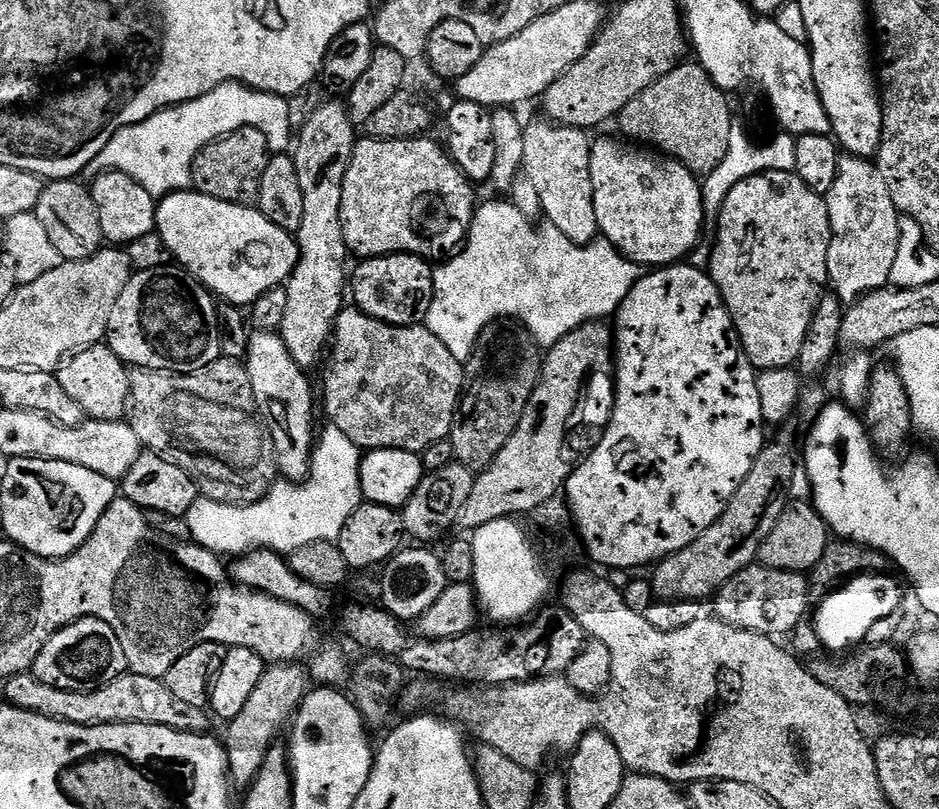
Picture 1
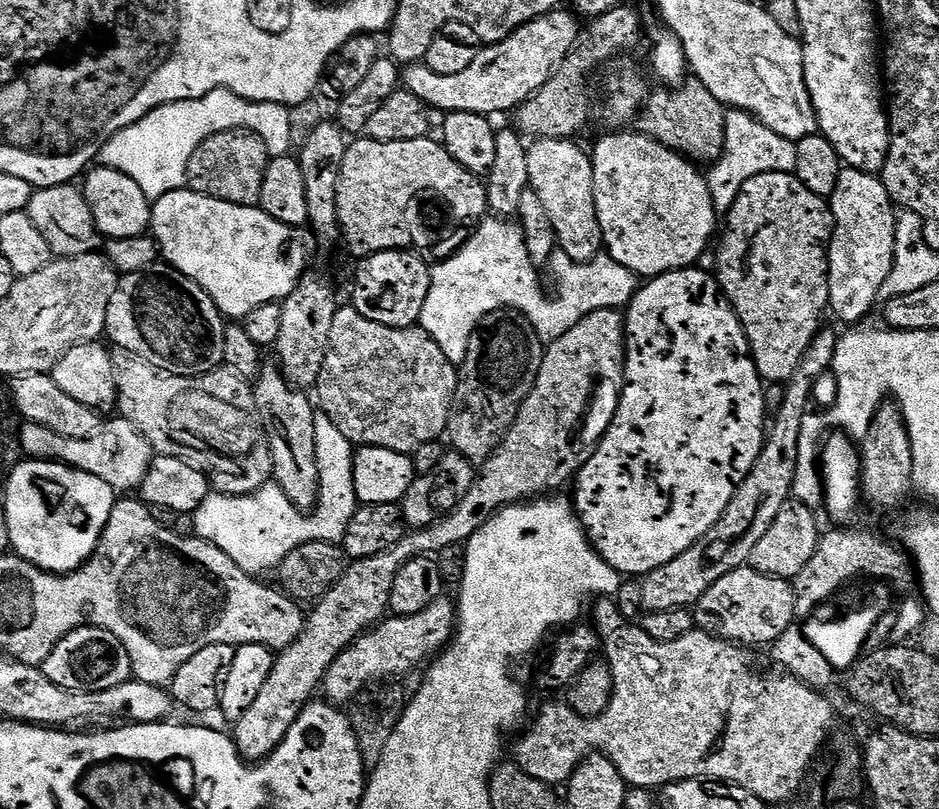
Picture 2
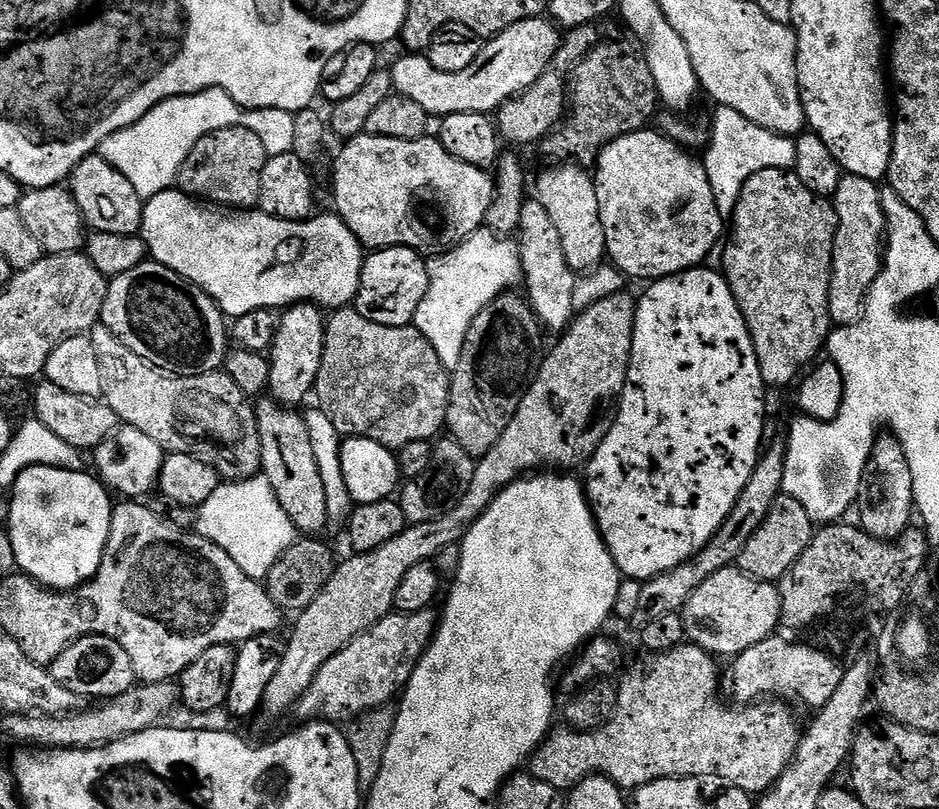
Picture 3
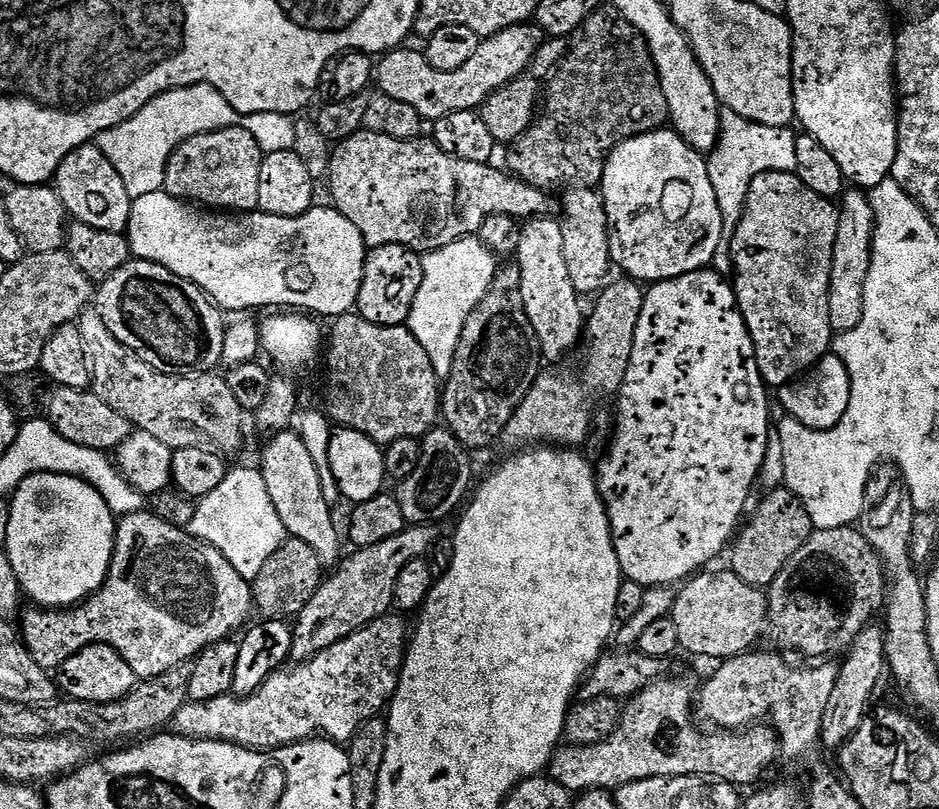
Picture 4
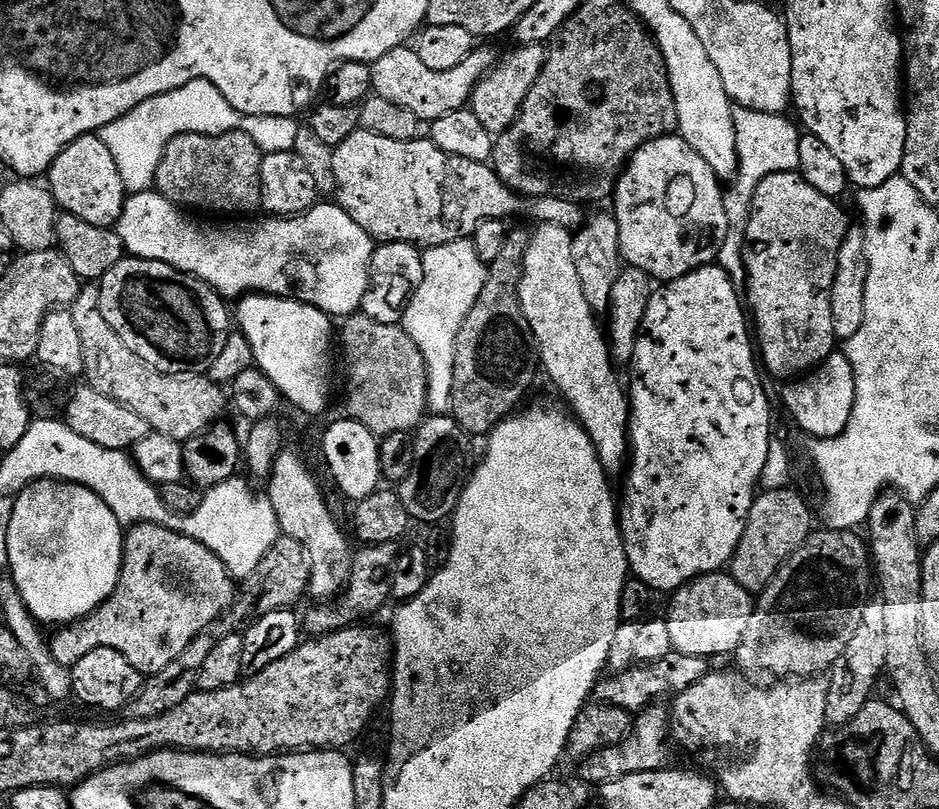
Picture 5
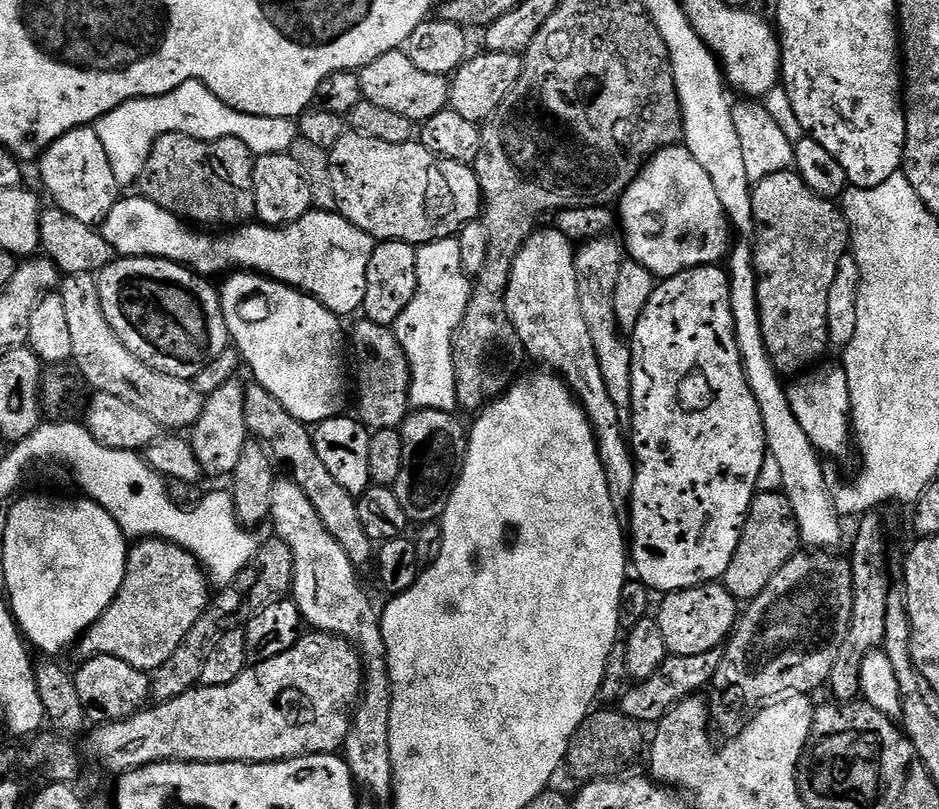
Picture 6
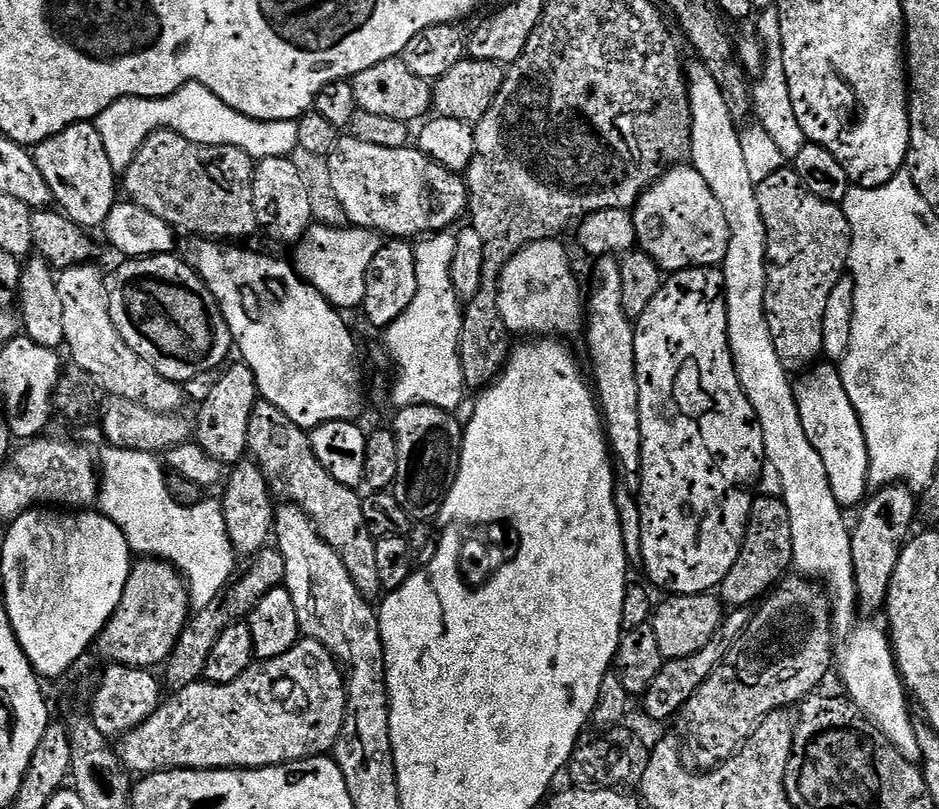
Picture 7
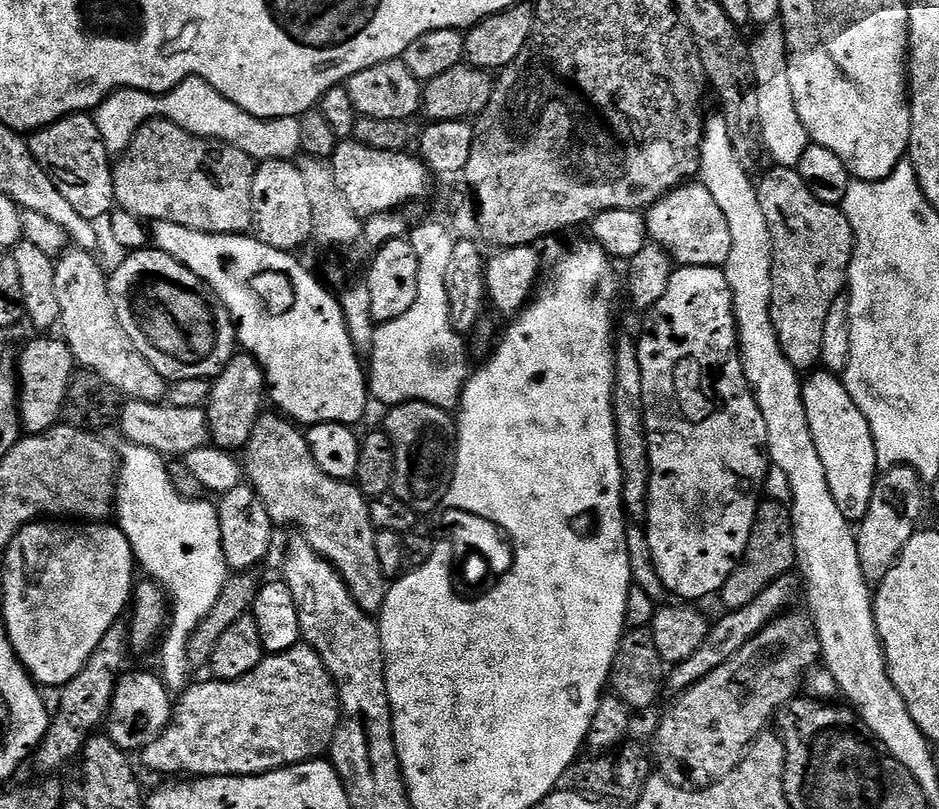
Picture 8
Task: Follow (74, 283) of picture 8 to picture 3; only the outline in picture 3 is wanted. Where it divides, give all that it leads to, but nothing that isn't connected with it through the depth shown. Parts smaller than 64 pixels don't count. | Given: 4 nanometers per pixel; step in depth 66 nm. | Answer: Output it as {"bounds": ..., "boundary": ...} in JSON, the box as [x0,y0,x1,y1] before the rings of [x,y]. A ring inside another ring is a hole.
{"bounds":[90,326,261,481],"boundary":[[[97,326],[92,329],[90,339],[94,346],[94,354],[98,358],[98,368],[102,370],[102,378],[104,379],[104,390],[102,399],[104,403],[110,406],[110,410],[114,410],[117,421],[121,425],[133,428],[134,430],[142,430],[142,434],[154,438],[154,442],[158,442],[158,446],[162,446],[165,453],[171,454],[190,454],[194,458],[198,458],[202,462],[206,462],[206,466],[214,466],[214,470],[225,481],[249,480],[250,477],[257,475],[261,471],[260,466],[260,431],[256,425],[253,413],[243,408],[246,404],[246,397],[240,393],[238,386],[234,386],[234,378],[230,378],[227,372],[217,370],[215,372],[203,372],[197,376],[182,376],[174,374],[170,370],[166,370],[162,366],[154,366],[154,362],[146,362],[146,358],[138,358],[138,354],[134,354],[134,350],[130,350],[130,346],[123,344],[118,338],[114,338],[114,334],[110,334],[110,330],[103,326]]]}

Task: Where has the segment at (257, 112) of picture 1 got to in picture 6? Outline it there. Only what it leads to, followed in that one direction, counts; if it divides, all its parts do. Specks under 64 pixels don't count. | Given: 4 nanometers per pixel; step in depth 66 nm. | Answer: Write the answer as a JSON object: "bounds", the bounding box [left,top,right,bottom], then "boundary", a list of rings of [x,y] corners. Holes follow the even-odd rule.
{"bounds":[94,80,298,189],"boundary":[[[200,80],[182,82],[182,86],[170,90],[170,94],[128,100],[97,120],[94,127],[106,150],[106,158],[110,158],[110,170],[114,170],[114,178],[121,189],[128,188],[131,184],[133,187],[139,181],[144,173],[144,163],[150,158],[156,140],[171,132],[199,140],[238,138],[250,149],[253,157],[288,152],[298,138],[295,119],[266,118],[234,110]]]}

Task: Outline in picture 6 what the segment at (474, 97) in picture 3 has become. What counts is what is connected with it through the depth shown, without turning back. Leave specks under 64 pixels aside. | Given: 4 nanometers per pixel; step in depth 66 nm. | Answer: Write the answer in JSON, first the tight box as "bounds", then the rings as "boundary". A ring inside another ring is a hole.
{"bounds":[359,50,449,122],"boundary":[[[397,50],[382,54],[374,58],[374,62],[370,62],[365,68],[359,69],[359,74],[365,100],[374,102],[374,106],[391,110],[394,114],[402,114],[402,118],[423,122],[449,107],[449,77],[426,74],[426,70],[418,70],[418,66],[410,62],[407,51]]]}

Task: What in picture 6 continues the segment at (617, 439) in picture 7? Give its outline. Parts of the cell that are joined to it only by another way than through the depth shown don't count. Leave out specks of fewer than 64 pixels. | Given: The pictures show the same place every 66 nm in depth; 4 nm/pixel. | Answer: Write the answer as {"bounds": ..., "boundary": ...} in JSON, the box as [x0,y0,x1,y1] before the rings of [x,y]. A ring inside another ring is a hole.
{"bounds":[576,235,632,422],"boundary":[[[607,235],[583,241],[576,254],[576,273],[582,312],[586,314],[586,326],[590,329],[590,340],[594,342],[594,350],[598,354],[598,364],[602,366],[602,376],[606,378],[606,390],[610,398],[614,398],[614,406],[618,406],[621,421],[628,422],[632,418],[632,350],[621,333],[614,312],[614,292],[626,252],[619,239],[612,239],[611,235]]]}

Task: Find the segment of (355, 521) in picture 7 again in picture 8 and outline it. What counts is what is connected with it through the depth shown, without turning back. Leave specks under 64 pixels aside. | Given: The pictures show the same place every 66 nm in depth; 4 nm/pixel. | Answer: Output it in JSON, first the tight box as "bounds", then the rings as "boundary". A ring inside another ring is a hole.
{"bounds":[242,414,390,614],"boundary":[[[261,414],[254,434],[250,434],[242,449],[247,483],[262,498],[262,506],[266,506],[273,525],[289,524],[297,528],[303,540],[336,567],[360,609],[379,614],[386,602],[390,580],[382,574],[382,565],[378,563],[377,531],[370,518],[369,497],[355,483],[330,478],[318,466],[307,435],[293,421],[280,414],[268,415]]]}

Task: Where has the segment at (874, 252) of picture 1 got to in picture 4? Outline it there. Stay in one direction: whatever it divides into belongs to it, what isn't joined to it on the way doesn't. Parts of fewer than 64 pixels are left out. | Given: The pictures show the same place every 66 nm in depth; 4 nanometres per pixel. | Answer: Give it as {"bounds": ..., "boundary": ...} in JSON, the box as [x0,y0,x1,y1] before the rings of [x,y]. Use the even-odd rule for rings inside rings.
{"bounds":[828,190,876,334],"boundary":[[[864,190],[845,191],[838,207],[840,221],[838,222],[838,238],[834,242],[834,262],[830,270],[828,301],[830,302],[832,331],[836,334],[843,334],[854,330],[854,326],[858,326],[858,322],[862,322],[866,274],[870,274],[876,215],[868,201],[868,192]]]}

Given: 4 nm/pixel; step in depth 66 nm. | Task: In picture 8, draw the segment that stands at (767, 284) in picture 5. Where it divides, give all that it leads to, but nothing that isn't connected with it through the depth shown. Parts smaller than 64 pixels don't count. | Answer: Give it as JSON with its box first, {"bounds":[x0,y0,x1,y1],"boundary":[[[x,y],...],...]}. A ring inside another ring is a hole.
{"bounds":[758,168,852,370],"boundary":[[[770,168],[764,181],[758,184],[762,214],[766,214],[772,235],[772,301],[768,309],[782,354],[786,354],[797,370],[812,370],[820,364],[826,314],[830,314],[832,303],[841,299],[848,283],[848,267],[852,261],[852,227],[837,205],[814,198],[810,186],[806,186],[797,169]]]}

